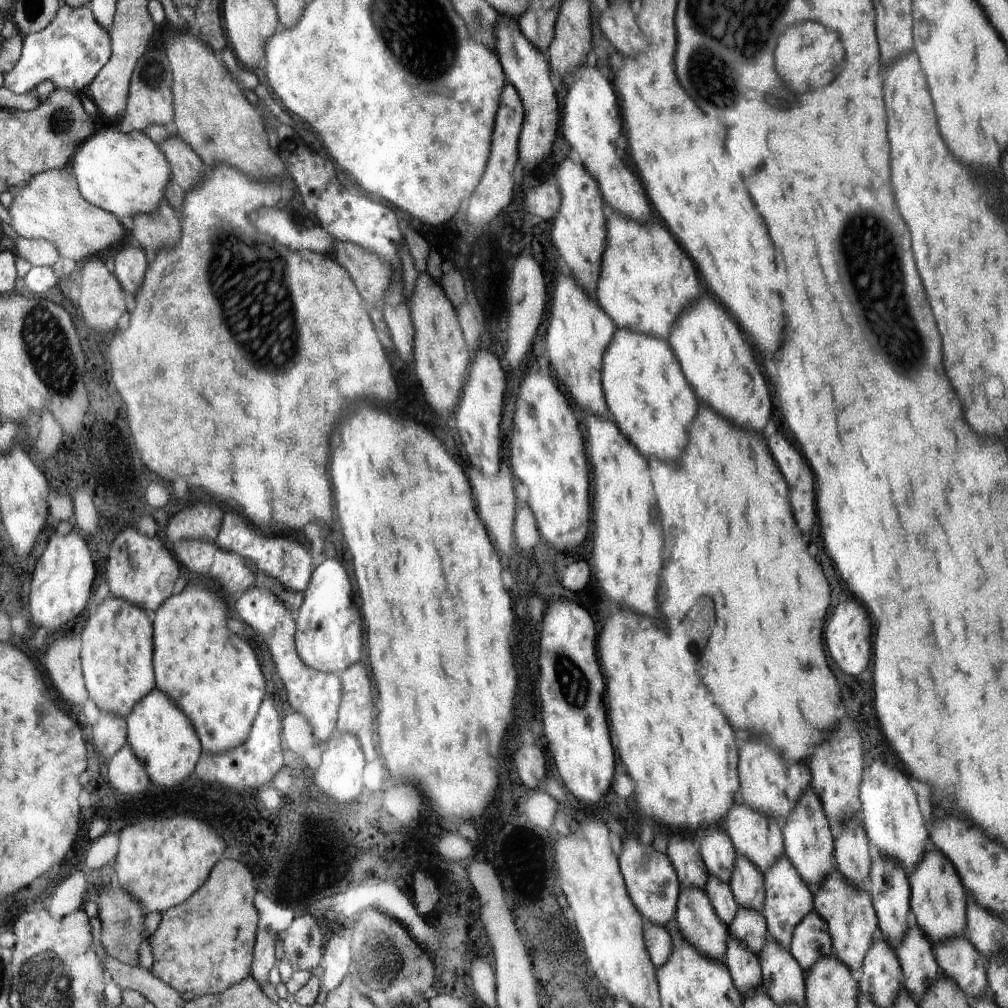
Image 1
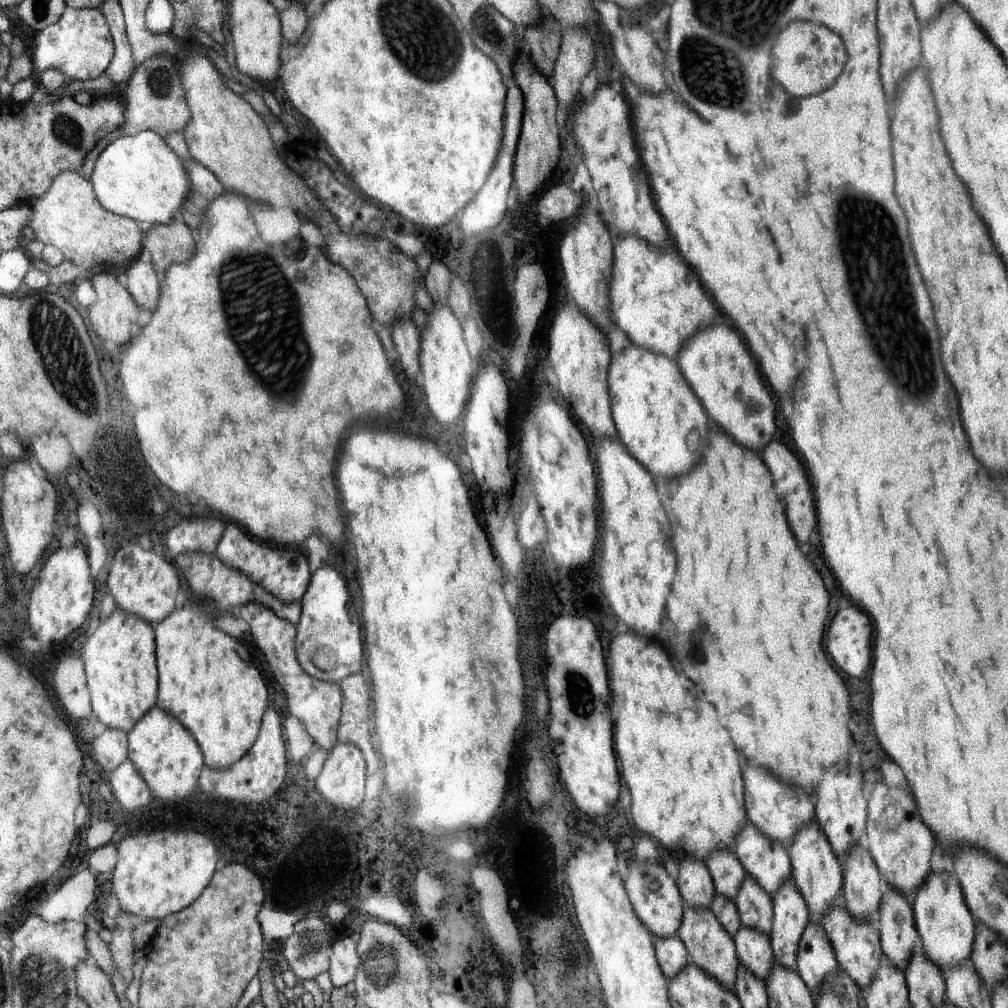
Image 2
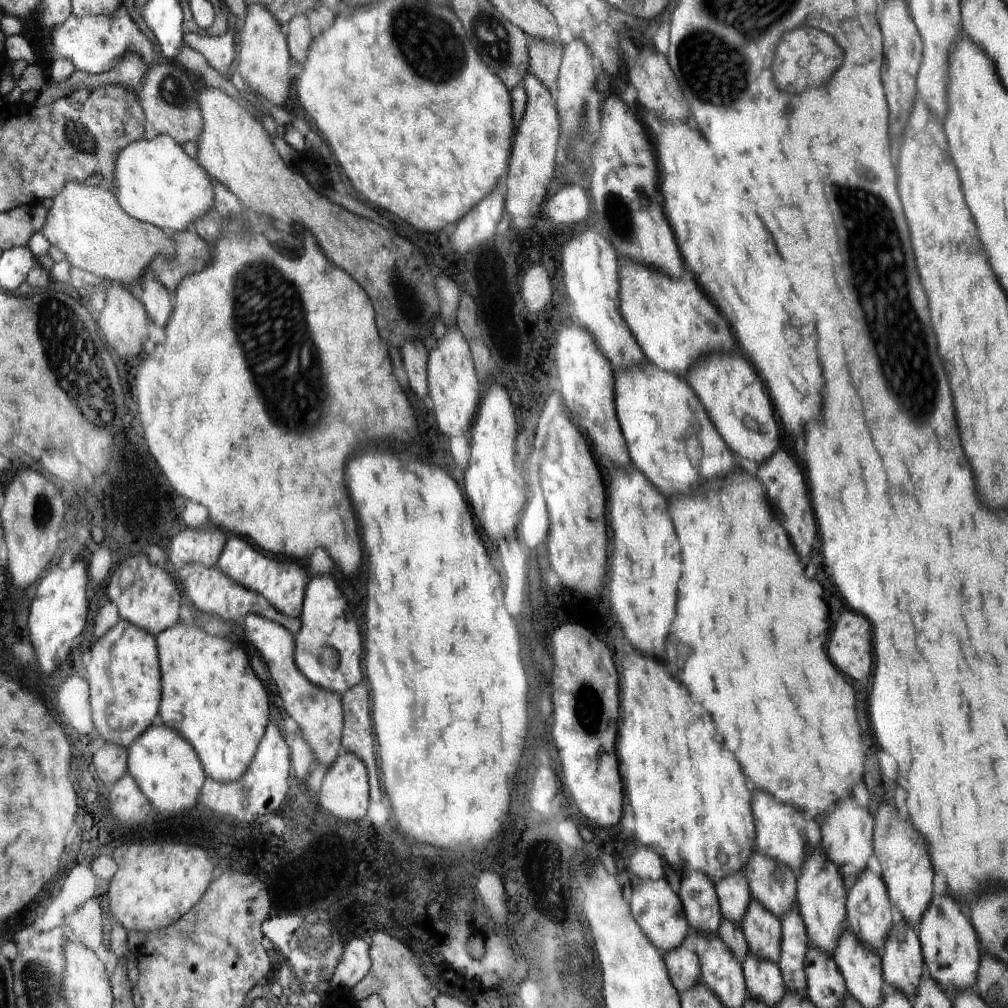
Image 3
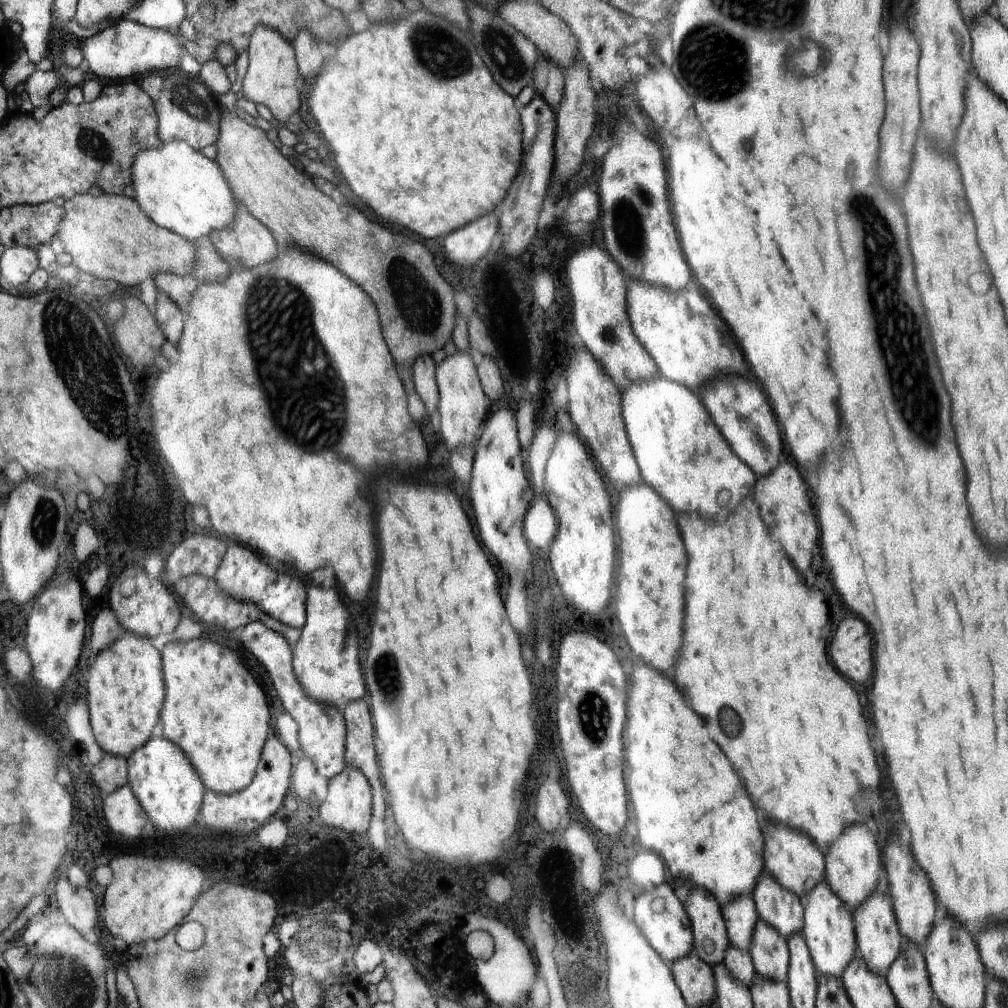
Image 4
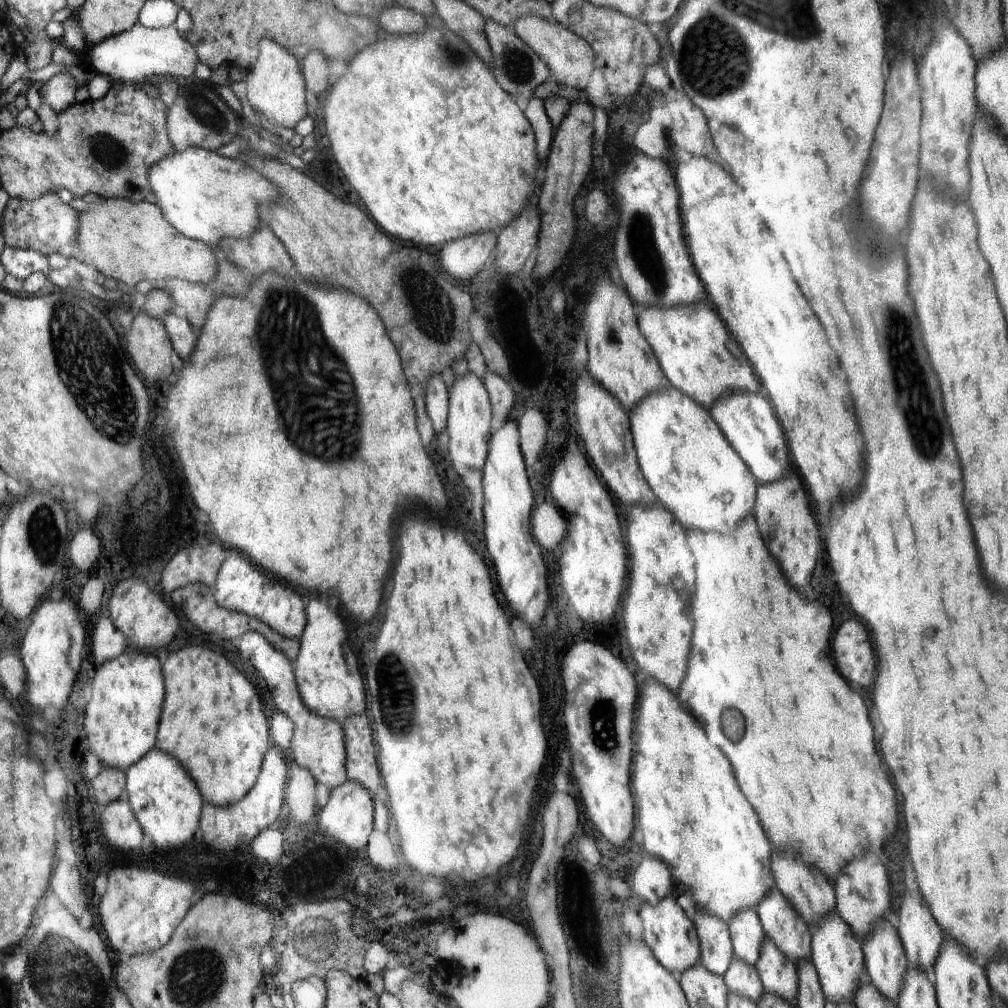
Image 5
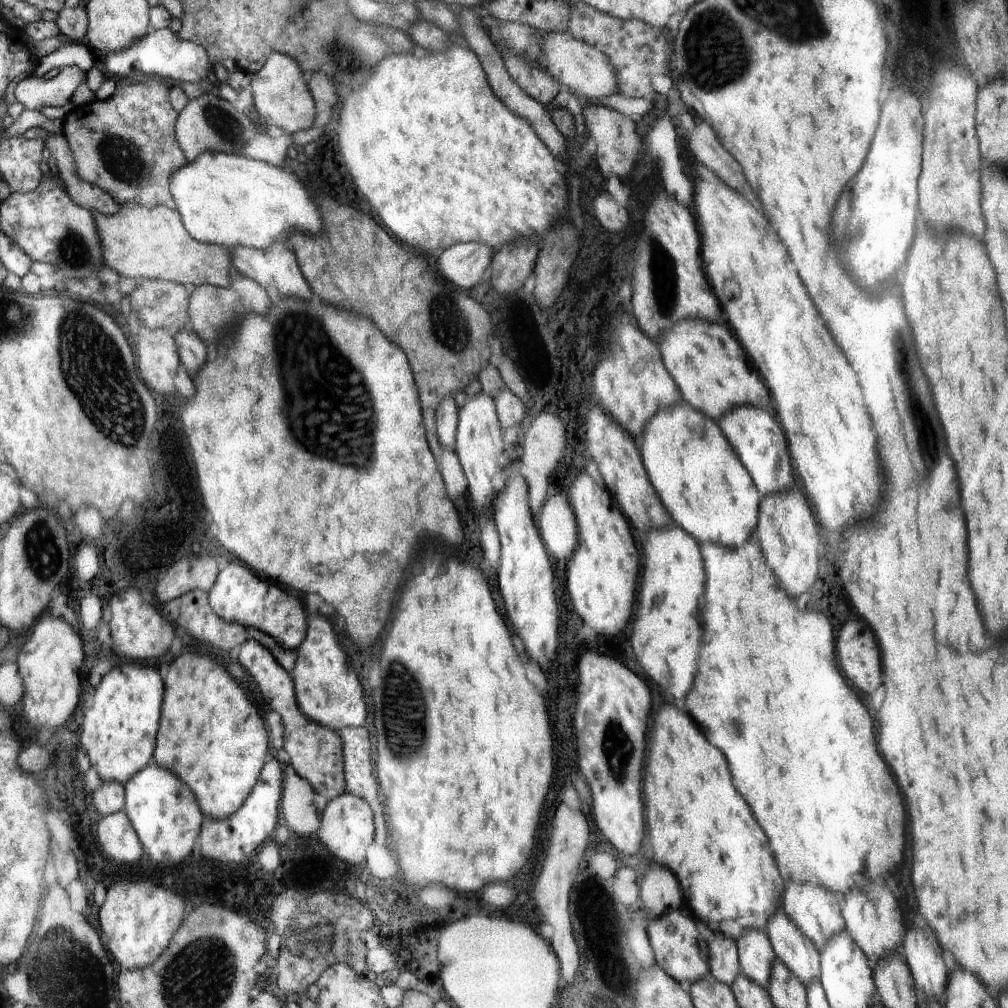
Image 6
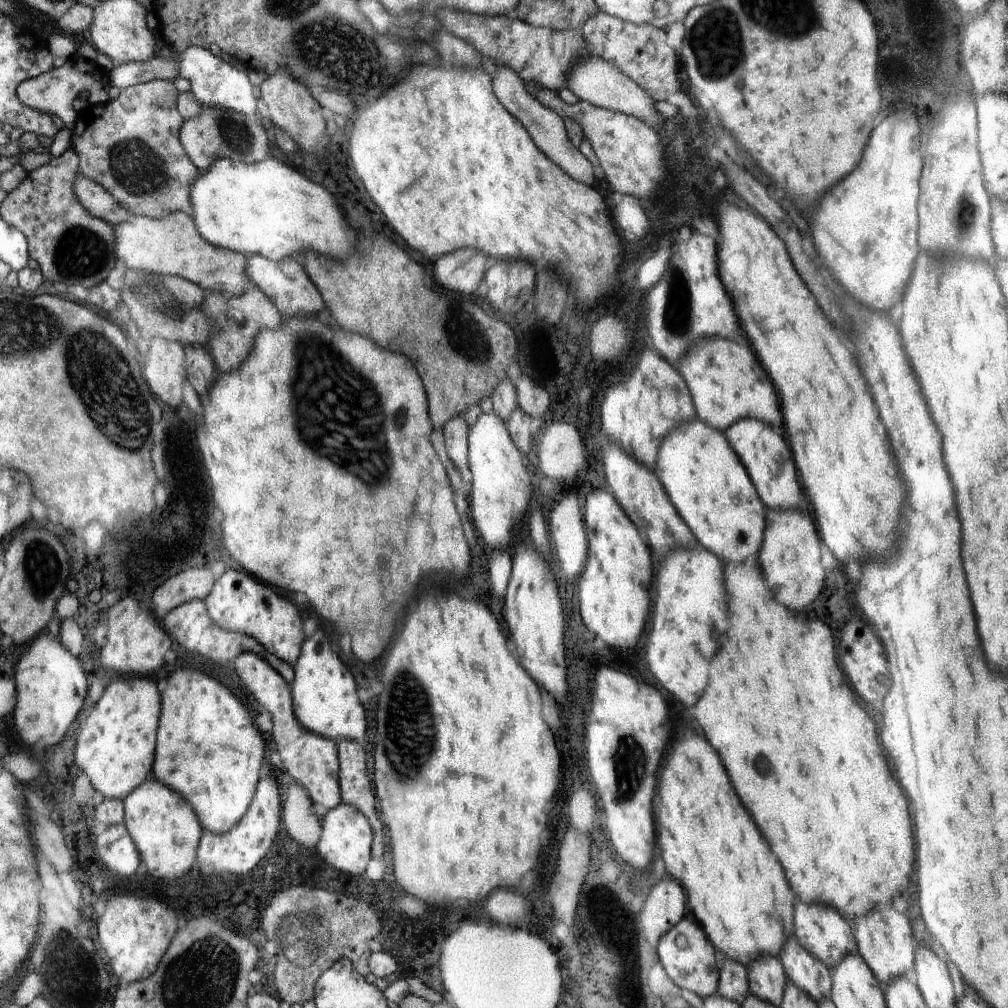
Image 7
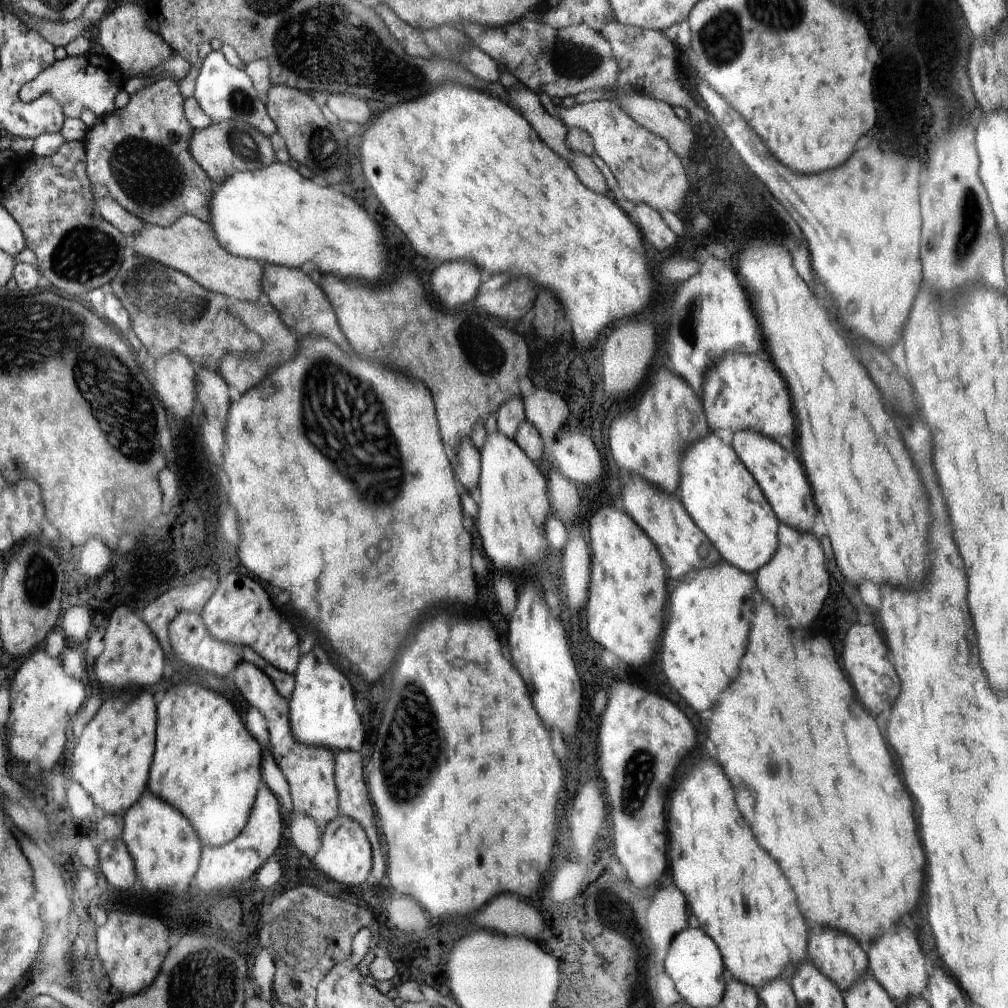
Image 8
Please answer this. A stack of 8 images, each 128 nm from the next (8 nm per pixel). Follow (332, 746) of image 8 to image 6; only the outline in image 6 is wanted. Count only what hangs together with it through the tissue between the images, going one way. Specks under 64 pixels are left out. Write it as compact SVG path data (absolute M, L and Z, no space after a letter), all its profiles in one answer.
M320 614L308 618L308 632L304 642L297 648L296 662L292 670L292 680L298 708L310 720L322 724L330 730L364 726L366 706L362 686L356 673L350 674L348 656L336 640L332 624Z

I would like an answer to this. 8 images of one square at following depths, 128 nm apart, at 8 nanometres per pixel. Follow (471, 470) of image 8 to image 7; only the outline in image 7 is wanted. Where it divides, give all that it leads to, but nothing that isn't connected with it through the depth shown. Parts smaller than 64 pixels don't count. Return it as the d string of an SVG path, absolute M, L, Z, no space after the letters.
M463 414L455 415L444 426L444 437L446 439L446 454L457 468L467 468L468 448L467 431L468 424Z

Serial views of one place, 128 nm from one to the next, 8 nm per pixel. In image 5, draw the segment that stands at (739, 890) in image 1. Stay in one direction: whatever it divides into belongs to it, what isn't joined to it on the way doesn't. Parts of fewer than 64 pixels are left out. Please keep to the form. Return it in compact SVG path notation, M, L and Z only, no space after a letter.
M768 938L764 940L755 970L766 993L792 1003L796 1002L798 991L796 962L782 954Z

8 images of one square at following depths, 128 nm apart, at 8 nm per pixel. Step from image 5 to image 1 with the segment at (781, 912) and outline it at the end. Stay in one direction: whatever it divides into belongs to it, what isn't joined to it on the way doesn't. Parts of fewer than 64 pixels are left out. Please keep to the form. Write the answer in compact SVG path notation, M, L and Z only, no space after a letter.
M736 803L728 810L728 816L722 825L733 842L737 854L746 856L750 860L750 864L754 864L762 874L766 874L778 862L778 858L784 854L782 825L776 820L772 820L772 816L764 816L762 812L756 812L744 804Z

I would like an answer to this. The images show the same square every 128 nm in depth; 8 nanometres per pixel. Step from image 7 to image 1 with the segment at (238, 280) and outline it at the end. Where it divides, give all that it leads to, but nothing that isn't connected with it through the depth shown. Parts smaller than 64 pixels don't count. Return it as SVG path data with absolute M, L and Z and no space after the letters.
M66 170L41 172L30 183L16 189L8 212L10 212L10 216L12 217L11 227L18 236L50 242L50 244L56 247L62 259L71 258L76 262L83 261L84 258L88 258L94 252L100 252L100 250L108 248L124 232L122 226L120 226L120 222L118 222L119 218L114 218L114 214L108 214L103 208L98 208L88 201L80 192L79 182L76 181L71 172L66 172Z

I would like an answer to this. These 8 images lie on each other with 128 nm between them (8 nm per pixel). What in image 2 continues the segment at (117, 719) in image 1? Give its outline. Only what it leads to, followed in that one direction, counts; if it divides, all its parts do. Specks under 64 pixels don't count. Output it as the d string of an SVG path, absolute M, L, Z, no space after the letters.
M106 728L100 736L88 739L94 754L96 763L102 766L104 773L111 773L128 758L127 734L120 730Z

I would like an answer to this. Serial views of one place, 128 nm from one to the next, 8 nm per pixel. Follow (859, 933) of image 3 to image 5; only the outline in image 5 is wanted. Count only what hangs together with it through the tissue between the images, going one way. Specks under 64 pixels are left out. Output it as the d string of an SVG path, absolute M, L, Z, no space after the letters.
M888 919L880 920L880 924L864 940L861 948L866 972L876 990L898 1004L898 996L909 966L898 931Z

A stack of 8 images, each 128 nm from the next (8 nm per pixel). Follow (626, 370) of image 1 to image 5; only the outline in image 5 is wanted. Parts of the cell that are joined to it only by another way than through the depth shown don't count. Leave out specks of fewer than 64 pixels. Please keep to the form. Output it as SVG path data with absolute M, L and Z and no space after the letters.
M668 388L648 394L628 412L630 432L634 440L638 464L656 498L678 518L682 526L706 532L730 534L752 512L756 498L756 482L748 467L734 450L707 408L684 396L680 390Z

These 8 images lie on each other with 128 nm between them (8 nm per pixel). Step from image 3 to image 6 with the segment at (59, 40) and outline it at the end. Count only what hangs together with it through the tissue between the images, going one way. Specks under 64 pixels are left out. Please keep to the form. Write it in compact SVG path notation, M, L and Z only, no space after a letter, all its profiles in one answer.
M169 28L152 29L139 43L132 48L124 48L122 52L108 52L106 60L101 65L107 75L113 78L124 78L132 72L142 72L170 80L185 80L186 82L209 82L208 76L213 72L212 65L204 47L190 41L180 40Z

